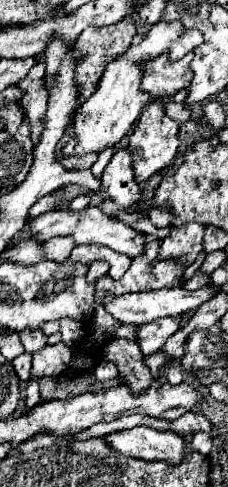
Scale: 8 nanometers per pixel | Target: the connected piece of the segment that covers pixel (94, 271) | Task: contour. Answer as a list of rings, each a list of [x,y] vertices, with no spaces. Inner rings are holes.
[[[92,261],[88,265],[88,273],[86,273],[86,281],[96,281],[98,277],[102,277],[102,273],[108,273],[108,263],[106,261]]]

